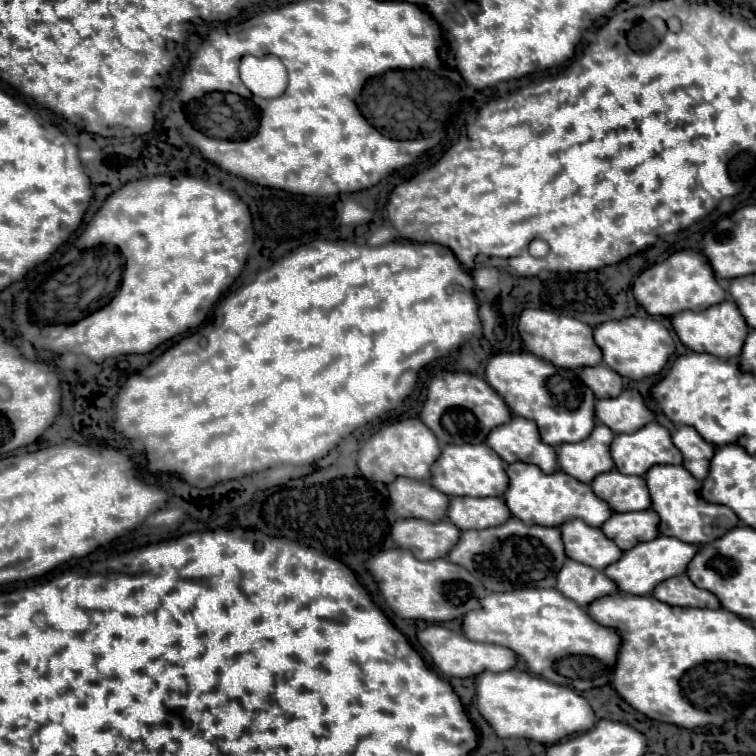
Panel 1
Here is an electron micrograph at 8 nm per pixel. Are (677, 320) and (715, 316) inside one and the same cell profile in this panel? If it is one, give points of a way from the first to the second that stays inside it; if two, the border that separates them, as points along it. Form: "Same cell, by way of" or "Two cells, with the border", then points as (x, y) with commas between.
Same cell, by way of (702, 325)

